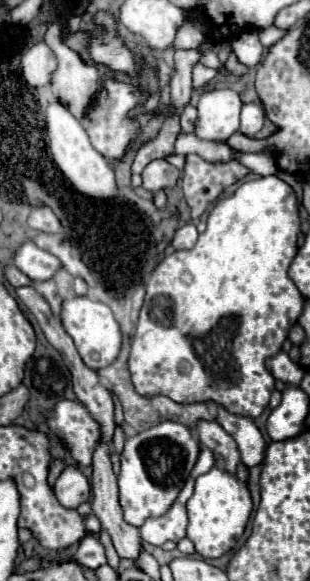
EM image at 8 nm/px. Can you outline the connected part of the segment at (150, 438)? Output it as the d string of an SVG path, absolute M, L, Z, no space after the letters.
M163 421L151 429L145 429L125 441L121 453L119 473L119 503L127 523L141 527L145 519L163 515L177 499L181 487L191 475L191 469L199 457L199 441L195 433L175 421Z

